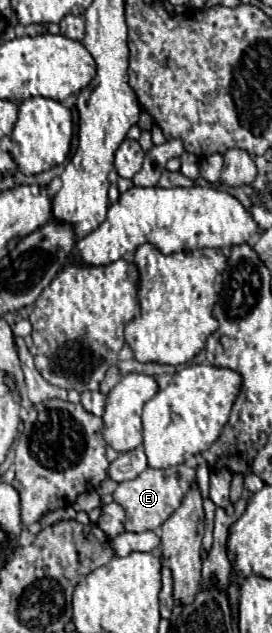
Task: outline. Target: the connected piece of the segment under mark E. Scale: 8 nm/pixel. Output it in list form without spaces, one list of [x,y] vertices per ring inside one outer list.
[[[174,465],[168,469],[152,469],[148,467],[132,481],[124,481],[114,491],[114,501],[126,511],[126,531],[144,533],[158,529],[182,503],[188,495],[188,489],[196,483],[196,471],[186,465]]]

